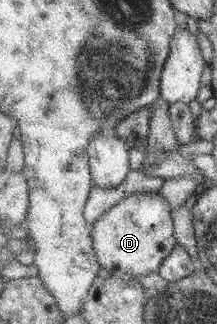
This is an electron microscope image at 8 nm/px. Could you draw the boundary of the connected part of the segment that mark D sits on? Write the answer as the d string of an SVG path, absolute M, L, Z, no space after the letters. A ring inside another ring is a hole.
M137 192L122 198L115 206L105 211L92 226L94 249L101 266L110 271L111 276L124 281L132 281L147 273L157 273L164 260L173 252L176 239L176 222L172 215L172 204L160 193Z

